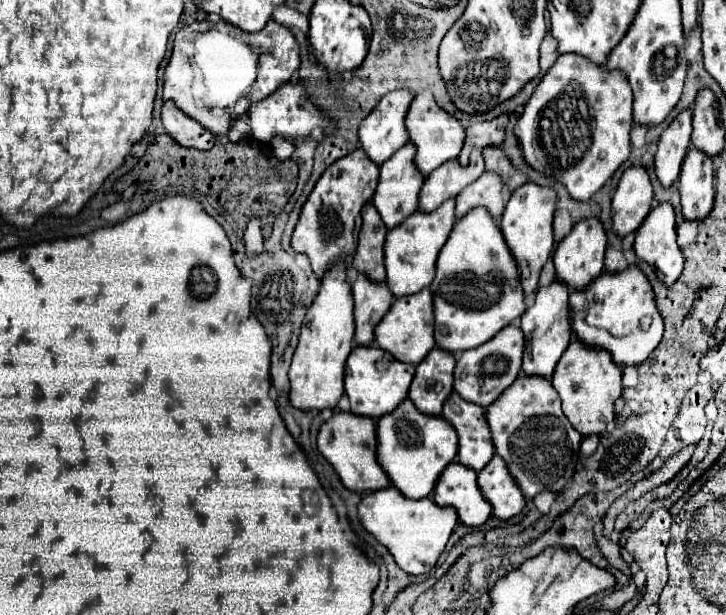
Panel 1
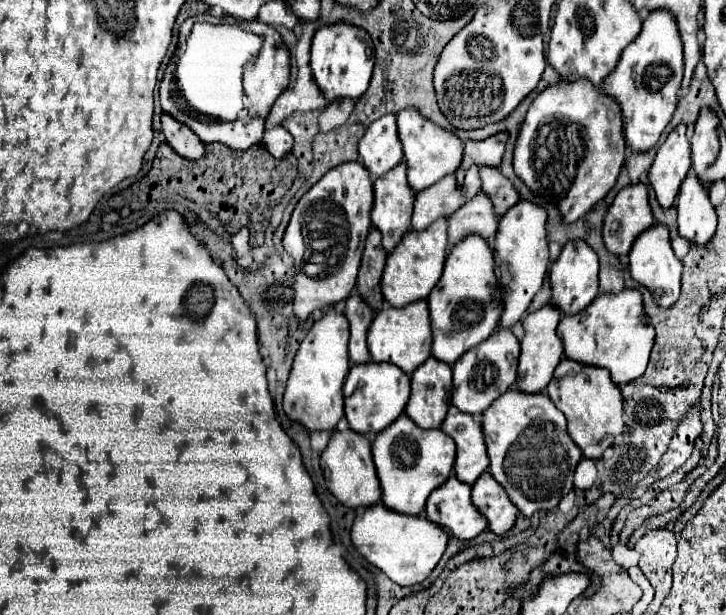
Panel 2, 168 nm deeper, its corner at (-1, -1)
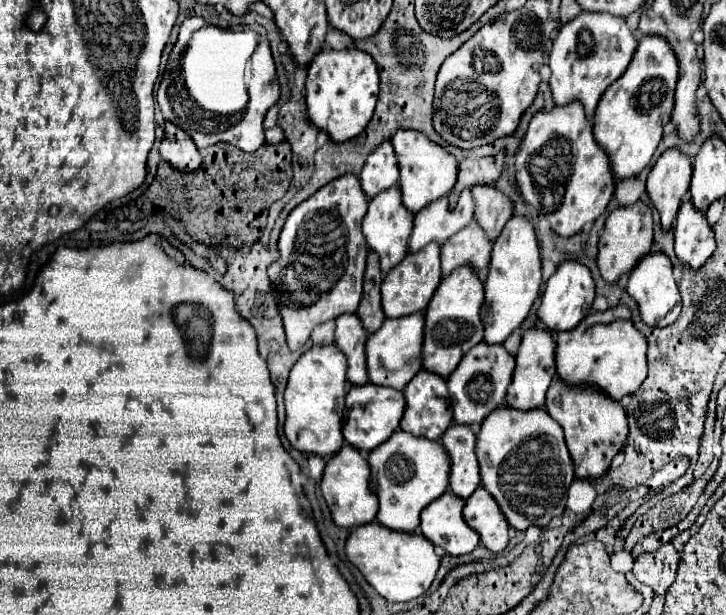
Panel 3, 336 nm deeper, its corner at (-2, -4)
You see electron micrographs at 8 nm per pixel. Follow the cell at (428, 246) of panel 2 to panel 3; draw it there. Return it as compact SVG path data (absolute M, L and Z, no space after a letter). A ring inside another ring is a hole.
M430 242L416 254L408 254L398 266L394 266L382 282L382 308L388 318L400 318L414 312L426 310L434 290L442 280L440 270L440 244Z

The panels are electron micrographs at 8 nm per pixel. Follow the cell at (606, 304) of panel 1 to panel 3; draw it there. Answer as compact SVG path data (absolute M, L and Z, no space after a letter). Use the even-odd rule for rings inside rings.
M614 306L604 312L590 312L580 326L556 334L556 370L568 384L592 384L610 398L620 400L640 388L648 374L646 336L634 328L628 306Z

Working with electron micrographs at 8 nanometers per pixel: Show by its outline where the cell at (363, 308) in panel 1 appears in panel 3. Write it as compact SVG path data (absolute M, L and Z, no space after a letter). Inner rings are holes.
M342 314L336 318L336 346L348 358L348 380L350 384L364 384L368 382L366 372L366 338L368 332L362 326L358 314Z

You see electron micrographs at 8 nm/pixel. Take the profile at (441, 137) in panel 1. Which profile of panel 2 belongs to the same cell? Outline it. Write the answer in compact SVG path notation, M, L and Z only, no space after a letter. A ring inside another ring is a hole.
M411 107L399 111L397 113L397 131L399 131L401 145L403 145L403 161L407 165L407 181L415 193L431 187L445 175L451 175L459 169L459 163L463 157L463 141L459 137L455 137L453 133L427 121L425 117L421 117L419 111L415 111Z

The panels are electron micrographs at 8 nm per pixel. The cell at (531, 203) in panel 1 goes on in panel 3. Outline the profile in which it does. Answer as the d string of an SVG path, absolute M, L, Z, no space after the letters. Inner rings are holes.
M514 214L500 236L494 240L492 250L492 262L490 272L486 278L486 306L490 306L488 312L488 324L484 330L484 342L488 344L500 344L504 342L528 316L542 284L542 258L540 258L540 244L536 240L534 226L528 218Z

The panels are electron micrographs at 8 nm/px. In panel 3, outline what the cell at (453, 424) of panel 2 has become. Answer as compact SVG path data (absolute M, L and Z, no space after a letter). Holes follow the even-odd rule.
M452 424L442 436L442 444L452 460L450 490L466 500L480 486L480 466L474 452L476 434L470 426Z

